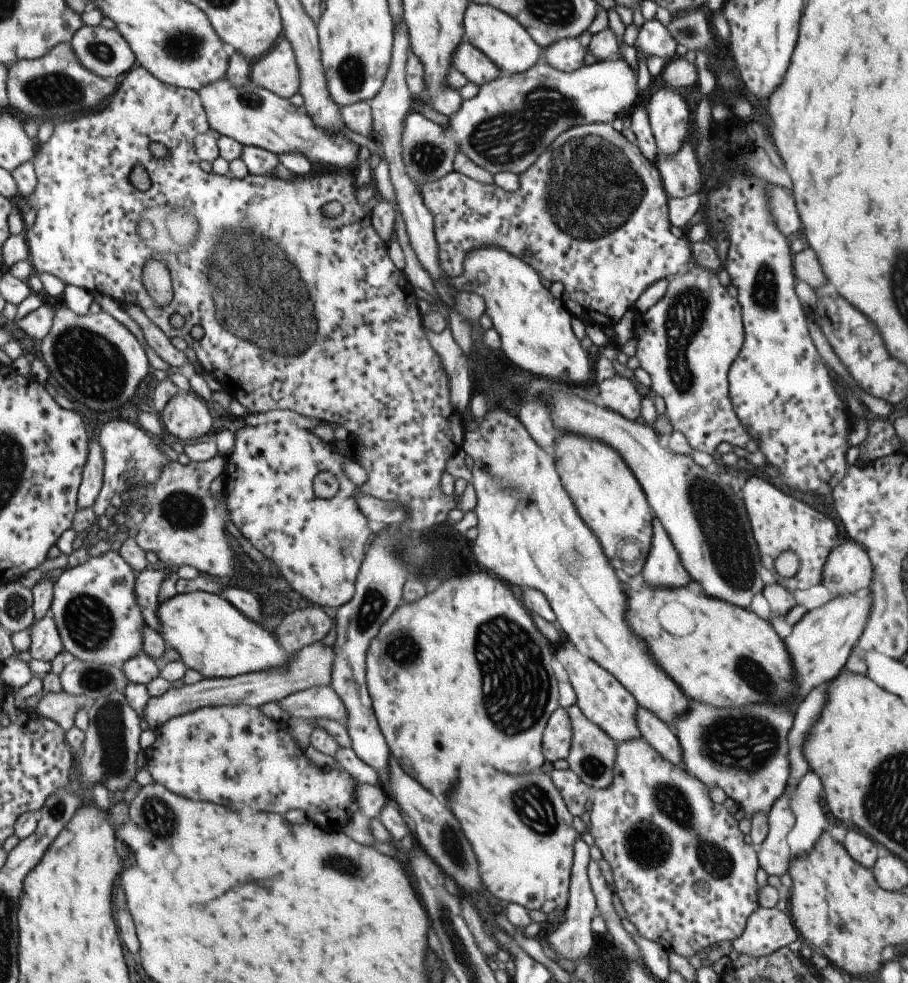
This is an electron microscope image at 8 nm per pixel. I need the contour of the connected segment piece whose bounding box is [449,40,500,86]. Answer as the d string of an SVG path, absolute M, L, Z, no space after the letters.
M461 40L454 49L449 63L454 75L462 75L468 82L477 86L500 76L497 68L465 40Z

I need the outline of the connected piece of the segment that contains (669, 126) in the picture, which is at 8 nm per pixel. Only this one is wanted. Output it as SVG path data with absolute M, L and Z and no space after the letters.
M663 85L645 104L650 130L659 153L671 155L682 144L691 124L689 106L682 90Z

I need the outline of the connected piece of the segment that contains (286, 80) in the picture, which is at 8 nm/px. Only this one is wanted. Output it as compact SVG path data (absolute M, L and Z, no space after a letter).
M281 36L263 56L251 61L249 82L289 99L300 88L300 71L289 42Z

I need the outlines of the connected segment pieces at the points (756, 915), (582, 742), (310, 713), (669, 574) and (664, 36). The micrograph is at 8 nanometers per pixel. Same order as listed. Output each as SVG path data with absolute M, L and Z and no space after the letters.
M757 907L743 932L733 940L733 950L749 957L765 957L799 939L789 916L777 908Z
M576 705L569 706L566 712L572 725L571 745L566 759L569 769L592 791L610 786L613 779L617 745L595 724L585 719Z
M328 685L290 693L277 704L290 718L331 719L341 724L346 719L342 701Z
M653 518L651 545L641 575L652 588L681 588L689 582L661 524Z
M655 18L643 22L634 45L635 53L644 60L649 56L663 57L665 60L675 58L674 48L677 44Z

